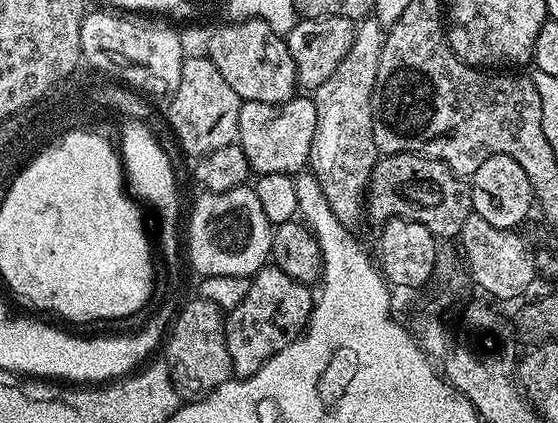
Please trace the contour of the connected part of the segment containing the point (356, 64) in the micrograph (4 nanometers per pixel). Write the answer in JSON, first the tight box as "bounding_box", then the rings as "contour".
{"bounding_box":[308,17,385,225],"contour":[[[374,17],[359,20],[350,53],[342,57],[342,65],[314,92],[316,124],[308,158],[310,171],[318,177],[318,185],[322,185],[334,217],[345,225],[353,225],[359,221],[360,214],[365,214],[368,182],[378,158],[372,128],[372,94],[385,34],[385,28]]]}

